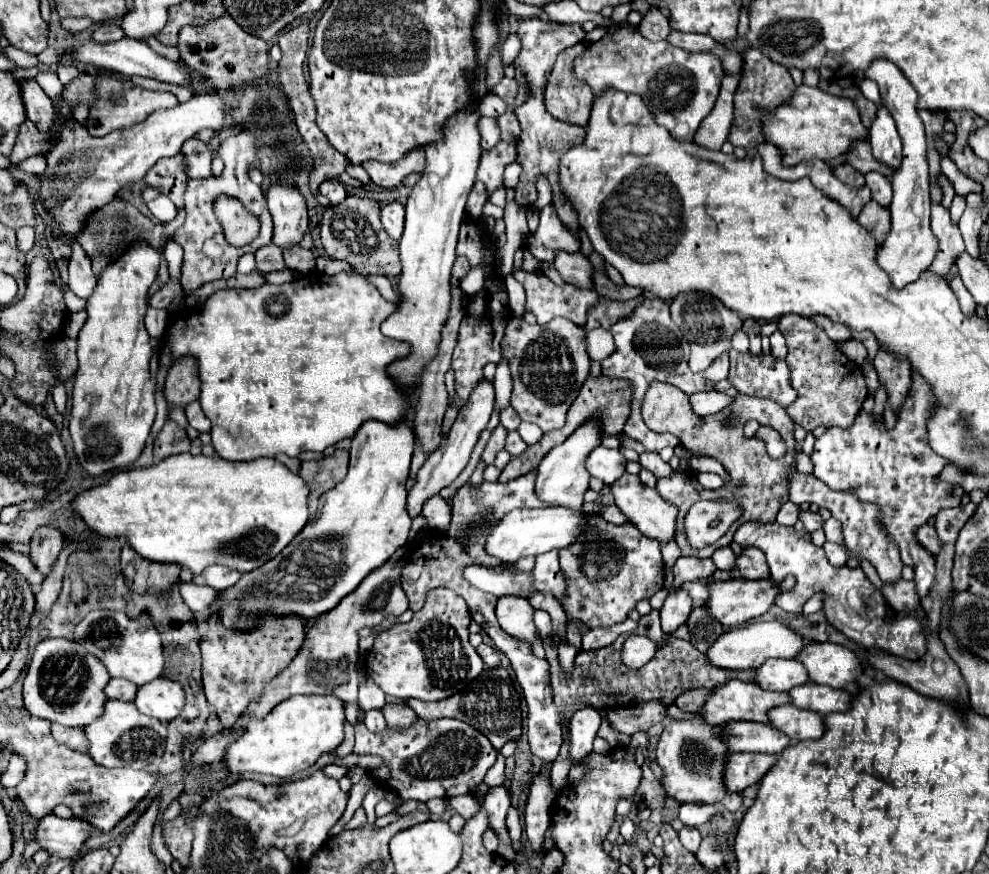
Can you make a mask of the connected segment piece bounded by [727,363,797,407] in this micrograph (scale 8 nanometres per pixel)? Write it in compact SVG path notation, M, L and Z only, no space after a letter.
M775 363L775 369L763 371L763 369L753 369L753 375L737 375L737 377L727 377L729 383L745 395L751 397L773 397L779 405L787 407L795 401L797 393L791 389L789 381L789 367L787 363Z

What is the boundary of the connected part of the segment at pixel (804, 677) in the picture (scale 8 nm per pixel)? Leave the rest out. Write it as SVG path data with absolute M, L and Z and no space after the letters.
M771 659L755 669L755 683L767 691L781 691L789 693L797 685L809 683L809 673L805 665L797 659Z

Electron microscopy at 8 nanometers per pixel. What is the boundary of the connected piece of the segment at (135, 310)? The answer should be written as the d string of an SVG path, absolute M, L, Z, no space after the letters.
M149 245L129 249L121 261L103 269L93 297L87 301L87 323L77 337L79 371L71 399L69 431L75 455L91 477L133 463L149 437L155 419L155 377L159 355L149 345L143 325L147 289L157 277L161 255Z

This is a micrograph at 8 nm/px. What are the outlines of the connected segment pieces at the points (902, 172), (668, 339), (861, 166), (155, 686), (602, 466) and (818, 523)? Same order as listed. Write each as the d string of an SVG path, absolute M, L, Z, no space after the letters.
M875 59L867 71L867 79L877 81L885 105L891 109L891 115L897 123L901 141L903 141L903 163L897 173L891 177L893 183L893 201L891 201L891 233L879 249L877 263L891 277L895 287L905 287L915 281L921 271L925 271L939 249L939 241L929 225L929 167L925 157L925 127L917 115L917 91L909 85L905 75L889 59Z
M647 297L643 301L643 305L637 307L637 311L627 317L621 319L619 323L615 323L611 327L617 351L603 359L603 375L607 377L625 377L627 381L631 381L633 385L633 413L629 417L629 421L625 423L625 433L639 441L647 451L661 451L663 447L677 447L681 441L675 435L669 433L655 433L649 427L645 427L643 417L641 417L641 403L645 399L645 393L649 389L649 385L653 381L661 381L661 383L669 383L675 385L677 389L681 389L683 393L697 393L701 389L713 389L713 385L721 379L727 377L729 371L729 353L721 353L705 371L693 373L687 365L689 359L689 341L683 337L681 329L673 323L671 315L669 315L669 307L667 301L661 301L659 297Z
M861 141L861 143L853 143L851 151L847 153L849 157L849 165L853 165L857 171L861 173L869 173L869 171L879 171L883 173L885 177L891 177L895 173L895 169L879 163L873 153L871 153L871 145L867 141Z
M159 677L157 681L139 687L133 703L137 705L137 709L141 709L141 713L149 717L173 721L175 717L179 717L185 705L185 691L177 681Z
M597 447L589 457L587 457L587 469L591 477L601 479L605 485L613 485L623 473L625 473L627 459L619 453L619 449L605 449Z
M799 511L799 519L803 521L805 529L807 531L817 531L823 527L823 519L819 513L813 513L813 511Z

